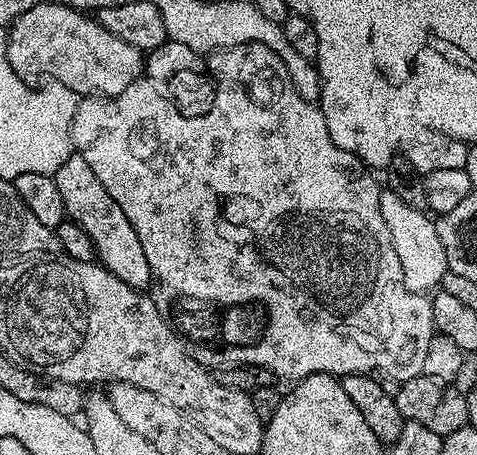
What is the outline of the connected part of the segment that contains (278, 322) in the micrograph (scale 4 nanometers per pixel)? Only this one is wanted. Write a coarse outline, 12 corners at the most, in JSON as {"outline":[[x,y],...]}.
{"outline":[[261,44],[73,149],[209,369],[421,375],[382,184]]}

